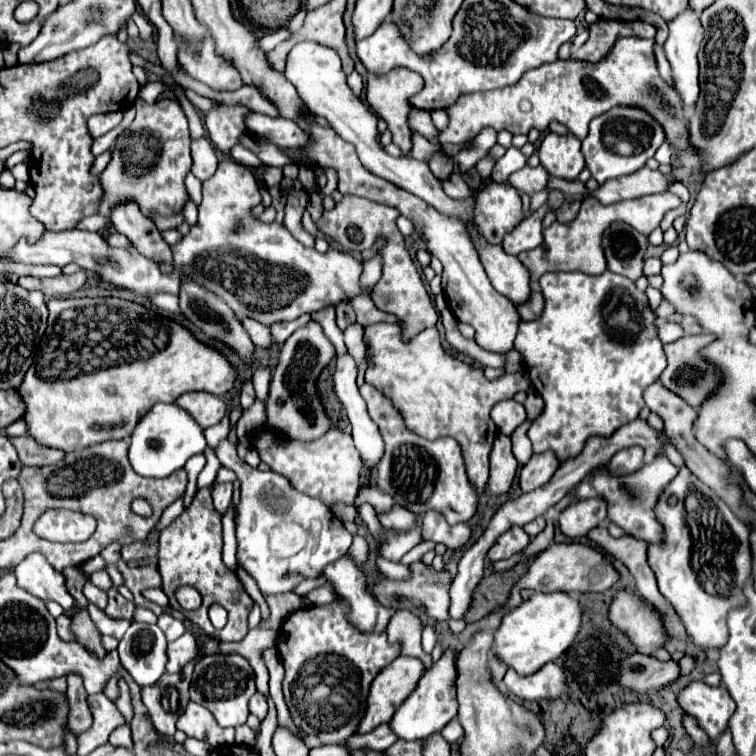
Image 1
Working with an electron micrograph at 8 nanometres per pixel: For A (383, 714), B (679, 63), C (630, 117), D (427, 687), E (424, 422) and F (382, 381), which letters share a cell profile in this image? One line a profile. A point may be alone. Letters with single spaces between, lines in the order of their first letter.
A
B
C
D
E F

